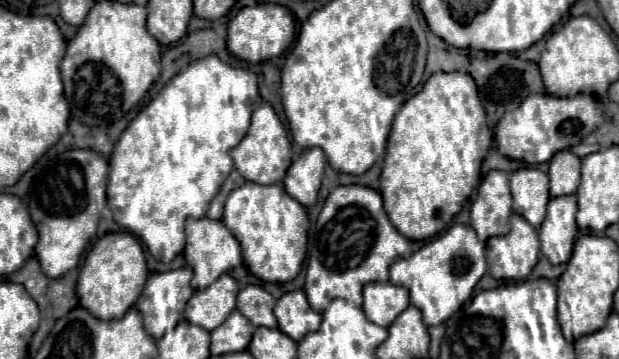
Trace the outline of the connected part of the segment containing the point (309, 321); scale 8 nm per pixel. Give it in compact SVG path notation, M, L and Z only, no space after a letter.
M292 291L280 297L274 307L274 315L278 319L278 329L294 341L300 341L306 333L316 331L322 321L322 315L308 305L304 291Z

